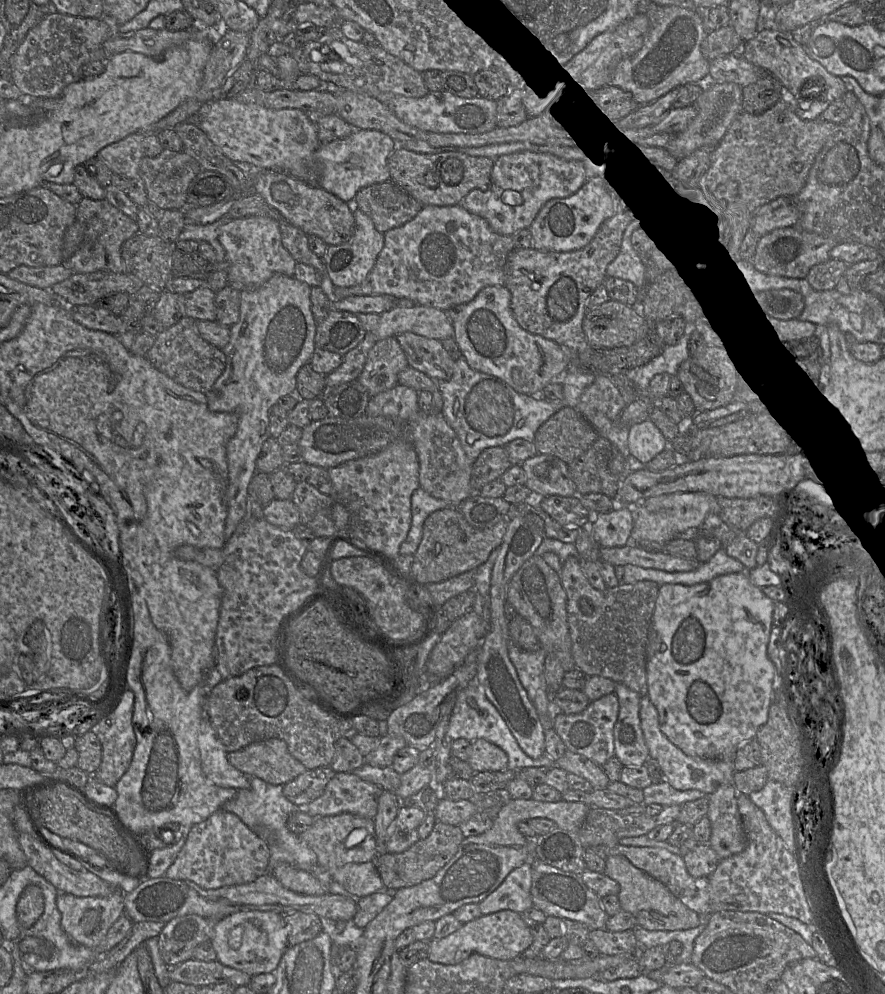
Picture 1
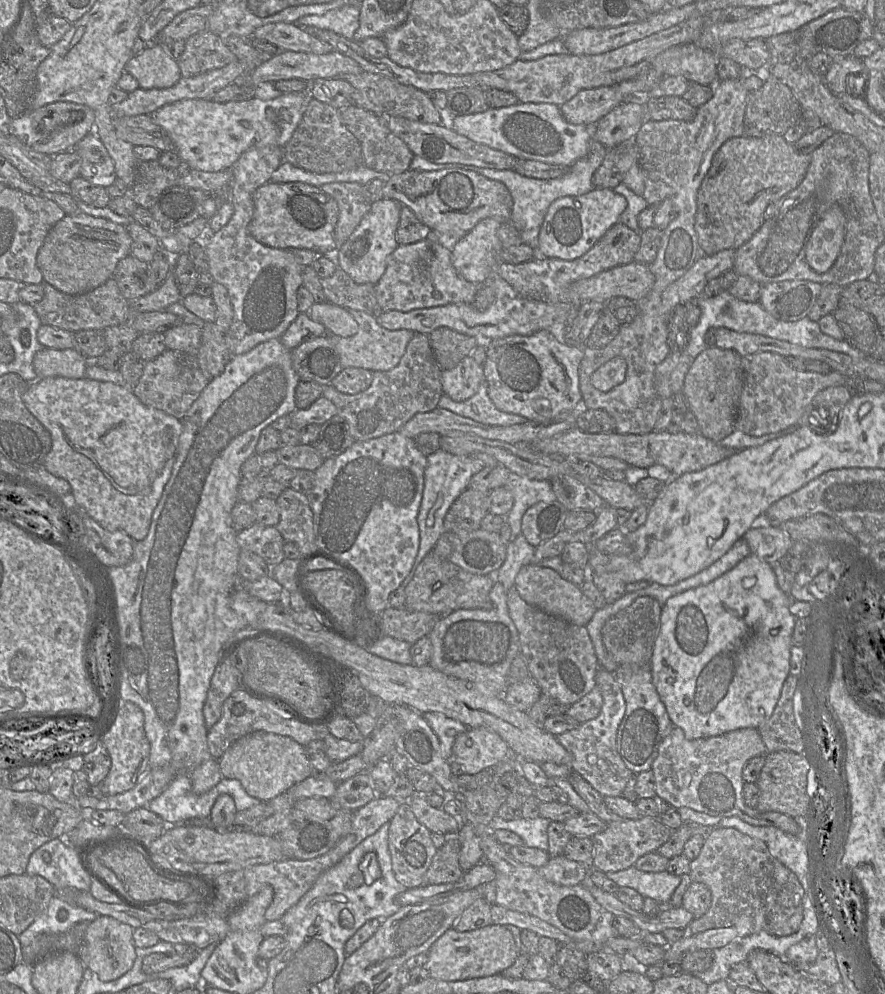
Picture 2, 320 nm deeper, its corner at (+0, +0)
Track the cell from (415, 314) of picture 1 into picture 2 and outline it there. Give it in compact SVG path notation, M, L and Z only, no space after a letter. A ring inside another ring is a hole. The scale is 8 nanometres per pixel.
M353 309L347 310L358 323L358 332L350 337L328 334L339 355L342 368L364 368L374 372L387 371L396 367L415 332L406 329L388 330L382 327L376 317L369 313Z

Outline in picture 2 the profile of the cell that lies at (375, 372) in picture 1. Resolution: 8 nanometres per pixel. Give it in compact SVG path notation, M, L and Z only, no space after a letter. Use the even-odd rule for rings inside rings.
M415 333L408 342L398 365L387 371L374 371L371 385L357 394L338 391L333 385L323 387L322 396L330 400L348 424L355 441L377 438L398 431L417 413L425 413L438 407L444 394L439 367L426 334Z

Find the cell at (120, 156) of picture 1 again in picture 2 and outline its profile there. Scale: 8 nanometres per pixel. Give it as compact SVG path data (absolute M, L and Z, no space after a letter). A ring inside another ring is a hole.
M96 133L88 134L73 149L82 160L81 177L104 188L115 182L117 175L114 162Z

